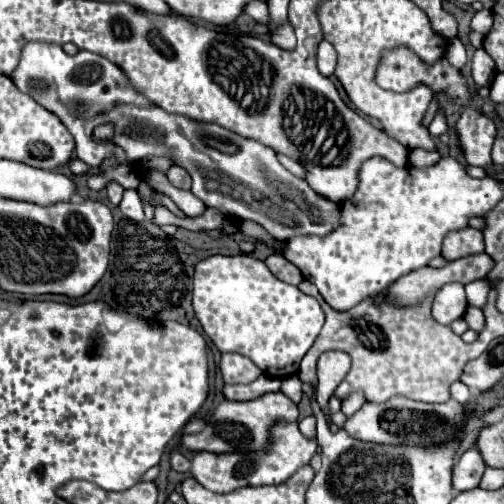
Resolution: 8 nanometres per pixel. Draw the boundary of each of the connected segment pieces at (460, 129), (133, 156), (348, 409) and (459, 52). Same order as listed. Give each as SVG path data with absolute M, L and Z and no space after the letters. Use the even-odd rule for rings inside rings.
M465 108L457 120L457 144L463 158L471 166L488 168L493 165L491 146L495 140L495 122L475 108Z
M33 42L33 68L47 68L47 72L53 72L53 80L49 80L49 100L41 104L49 112L57 112L57 118L65 124L65 128L73 134L77 148L83 148L83 160L89 160L91 168L97 168L103 160L115 156L119 164L135 164L143 158L153 156L171 156L175 166L181 166L189 172L193 178L193 192L197 198L201 198L207 206L217 208L227 218L237 220L253 220L261 224L271 236L277 240L289 240L293 236L311 234L311 236L327 236L333 232L339 224L339 206L327 198L321 198L315 194L305 180L293 176L289 170L285 170L275 152L267 146L263 146L257 140L243 138L219 124L205 124L191 120L181 114L169 114L157 104L153 104L147 96L143 96L129 80L129 76L117 68L107 58L101 58L99 54L79 50L75 56L69 56L63 52L59 44L53 42ZM101 124L115 124L115 138L109 138L103 144L93 142L91 132L95 126Z
M353 392L353 394L349 394L349 396L343 400L341 412L343 412L345 416L353 416L353 412L357 412L363 404L365 404L365 394L363 394L363 392Z
M453 38L453 40L447 42L445 56L451 60L451 64L455 68L463 68L465 62L467 62L467 50L465 50L465 46L463 46L463 42L459 38Z

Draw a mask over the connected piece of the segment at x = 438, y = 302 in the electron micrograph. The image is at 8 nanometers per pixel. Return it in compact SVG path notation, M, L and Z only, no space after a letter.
M445 284L435 300L433 300L433 316L435 322L449 326L453 320L461 318L465 308L467 308L467 300L465 300L465 288L461 284Z

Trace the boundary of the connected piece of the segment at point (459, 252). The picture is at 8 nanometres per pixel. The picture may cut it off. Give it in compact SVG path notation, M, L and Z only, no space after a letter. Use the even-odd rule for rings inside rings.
M471 226L461 228L461 232L449 232L443 240L441 256L451 262L467 254L479 254L483 250L483 234Z

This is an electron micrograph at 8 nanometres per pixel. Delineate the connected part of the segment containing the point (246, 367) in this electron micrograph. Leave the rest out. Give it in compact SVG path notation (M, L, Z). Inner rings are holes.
M223 354L219 368L223 382L253 382L261 376L261 370L241 354Z

